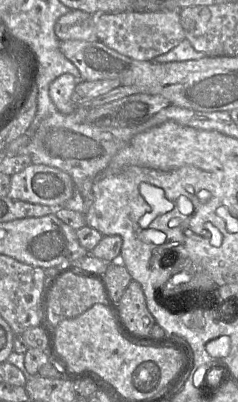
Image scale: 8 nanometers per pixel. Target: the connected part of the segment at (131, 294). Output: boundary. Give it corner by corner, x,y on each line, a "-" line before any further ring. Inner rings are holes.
130,281
117,305
129,330
137,335
150,336
156,321
147,308
143,290
138,282

